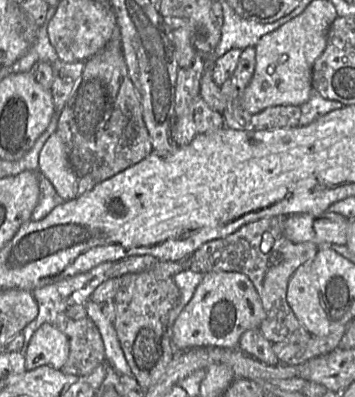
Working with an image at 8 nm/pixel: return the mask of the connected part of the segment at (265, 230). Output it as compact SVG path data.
M273 216L262 218L243 225L234 233L219 239L204 243L188 257L187 270L203 274L215 271L239 272L246 275L257 290L263 308L265 318L259 328L264 337L272 343L300 344L310 340L310 332L299 322L292 308L287 302L288 282L299 266L313 259L318 253L318 246L312 242L294 243L287 239L283 232L283 224L286 216Z

